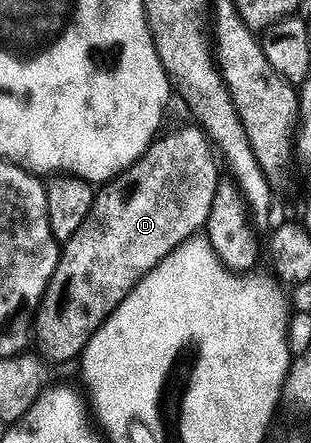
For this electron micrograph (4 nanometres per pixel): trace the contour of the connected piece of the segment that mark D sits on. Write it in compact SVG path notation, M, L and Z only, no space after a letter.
M198 126L187 127L181 129L167 137L154 140L149 151L139 160L133 167L129 167L123 174L118 175L116 179L104 184L97 191L97 200L91 209L91 217L87 217L87 221L83 221L83 229L79 229L79 233L75 233L75 237L71 237L71 241L67 241L61 248L61 260L55 269L55 277L51 277L49 288L45 290L45 295L41 299L41 305L35 312L35 347L39 350L40 358L46 364L53 363L69 363L80 360L85 353L85 346L93 340L93 334L105 324L106 319L116 311L119 304L136 289L150 273L156 269L175 249L179 249L179 245L183 245L187 240L200 236L202 232L208 228L209 218L211 217L211 209L217 200L217 190L223 182L223 171L217 168L215 161L215 151L212 144L208 140L208 136Z

